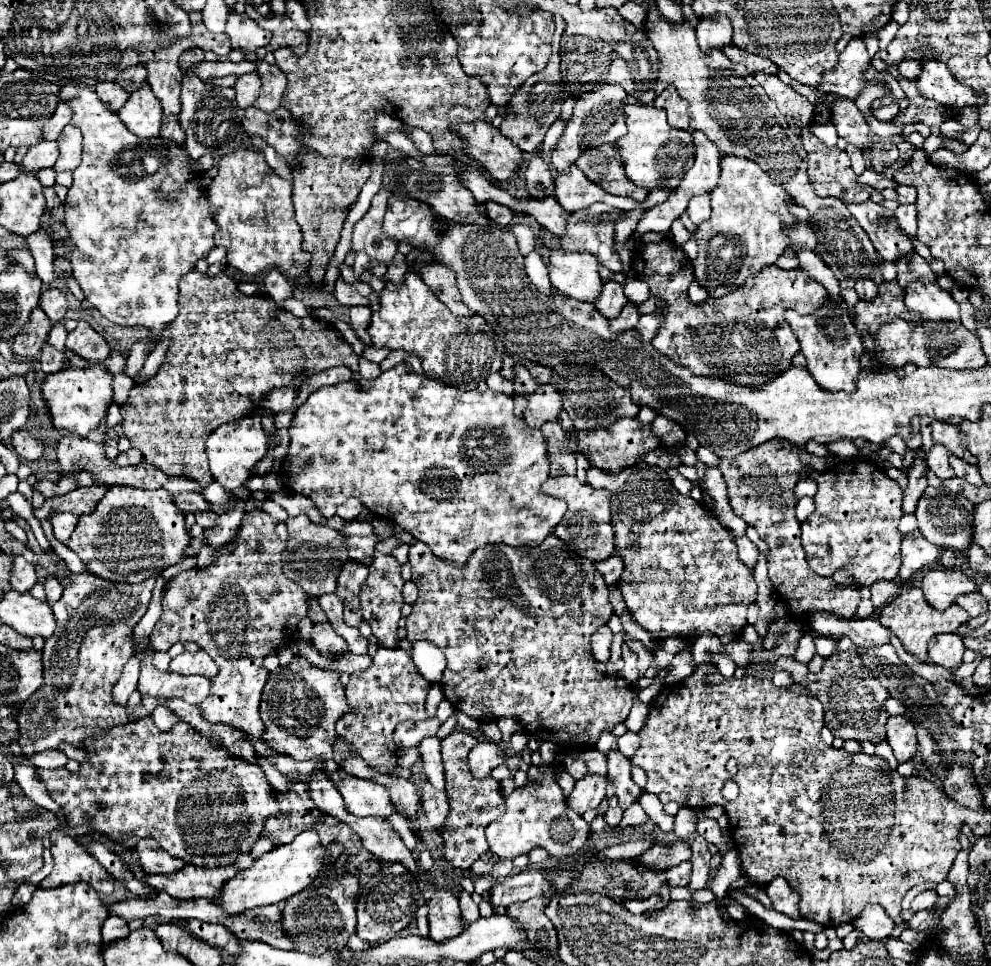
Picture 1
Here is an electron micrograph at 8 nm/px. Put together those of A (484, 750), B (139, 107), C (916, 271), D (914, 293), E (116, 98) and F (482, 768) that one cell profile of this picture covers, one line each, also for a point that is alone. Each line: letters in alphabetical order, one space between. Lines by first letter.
A F
B
C
D
E

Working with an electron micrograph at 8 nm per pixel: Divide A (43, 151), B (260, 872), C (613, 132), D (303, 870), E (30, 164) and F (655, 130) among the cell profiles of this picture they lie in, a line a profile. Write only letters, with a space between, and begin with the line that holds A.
A E
B D
C
F

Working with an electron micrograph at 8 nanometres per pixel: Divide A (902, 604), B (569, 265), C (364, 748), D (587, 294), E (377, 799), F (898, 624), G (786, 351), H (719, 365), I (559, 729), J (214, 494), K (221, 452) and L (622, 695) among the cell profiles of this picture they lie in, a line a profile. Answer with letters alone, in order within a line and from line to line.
A F
B D
C
E
G H
I L
J
K

